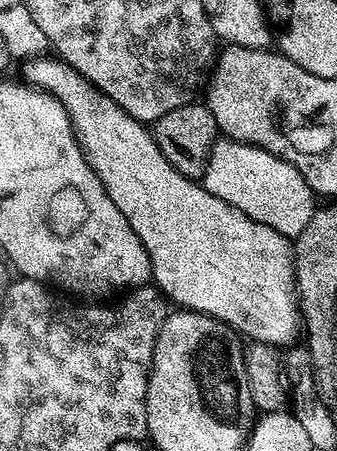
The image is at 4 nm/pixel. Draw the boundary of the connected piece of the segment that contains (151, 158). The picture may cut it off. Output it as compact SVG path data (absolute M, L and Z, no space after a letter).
M43 58L24 60L24 82L53 95L69 114L73 135L85 154L85 162L91 165L103 189L107 189L107 197L115 201L119 213L127 217L127 225L135 229L139 241L147 249L153 270L151 279L161 294L172 302L174 299L178 308L214 315L234 327L246 340L274 345L291 342L297 335L297 325L299 329L299 304L290 240L275 229L239 213L239 209L227 205L227 201L219 201L219 197L212 195L200 182L179 173L160 151L154 132L144 122L129 116L111 101L111 97L104 95L98 87L92 87L62 59Z

